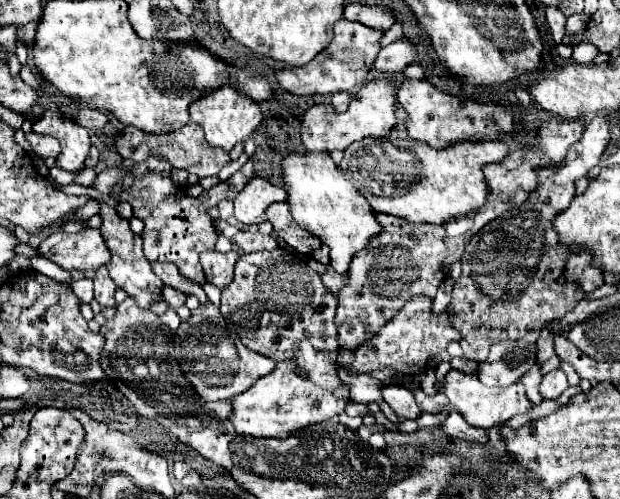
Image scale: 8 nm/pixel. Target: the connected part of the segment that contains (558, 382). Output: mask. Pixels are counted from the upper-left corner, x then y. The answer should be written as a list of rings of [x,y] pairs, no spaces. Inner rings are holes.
[[[555,369],[543,377],[541,395],[545,399],[557,399],[567,387],[569,387],[569,383],[567,383],[567,375],[563,373],[563,369]]]

